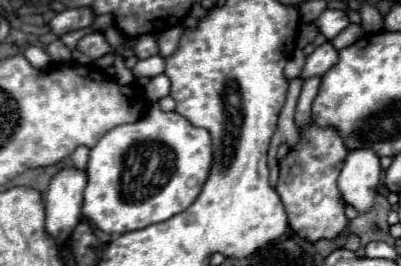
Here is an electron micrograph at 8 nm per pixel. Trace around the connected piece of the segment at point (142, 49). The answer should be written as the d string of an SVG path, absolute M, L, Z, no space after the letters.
M143 35L137 39L137 43L135 43L137 59L147 59L147 57L153 57L157 53L159 53L159 49L157 49L157 41L153 35Z

